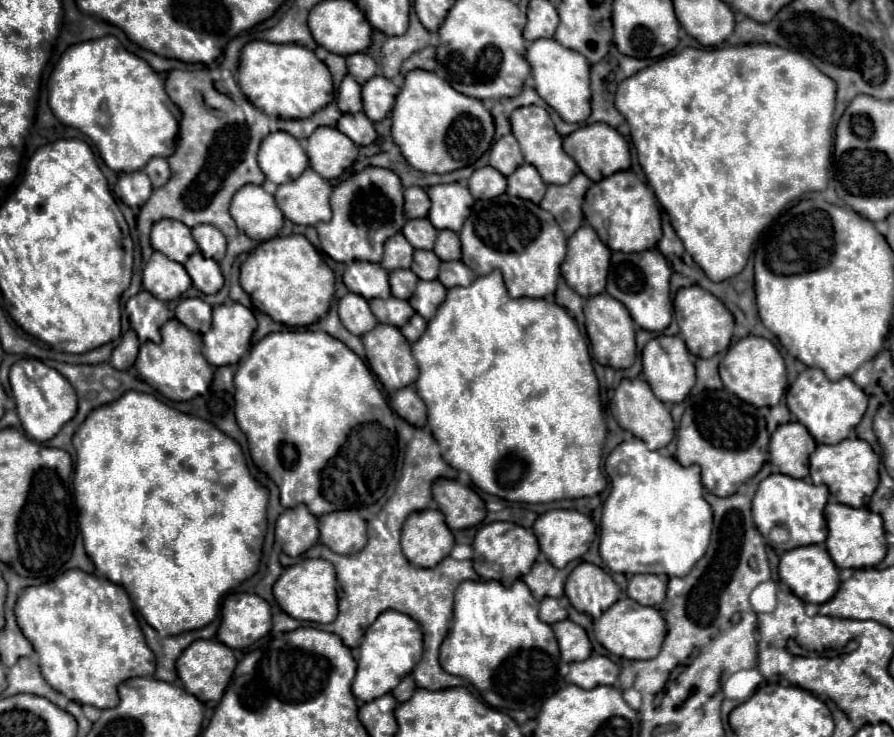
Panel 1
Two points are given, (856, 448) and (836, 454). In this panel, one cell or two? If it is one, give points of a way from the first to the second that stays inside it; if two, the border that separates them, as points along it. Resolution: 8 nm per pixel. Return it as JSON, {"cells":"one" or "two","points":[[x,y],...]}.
{"cells":"one","points":[[845,454]]}

